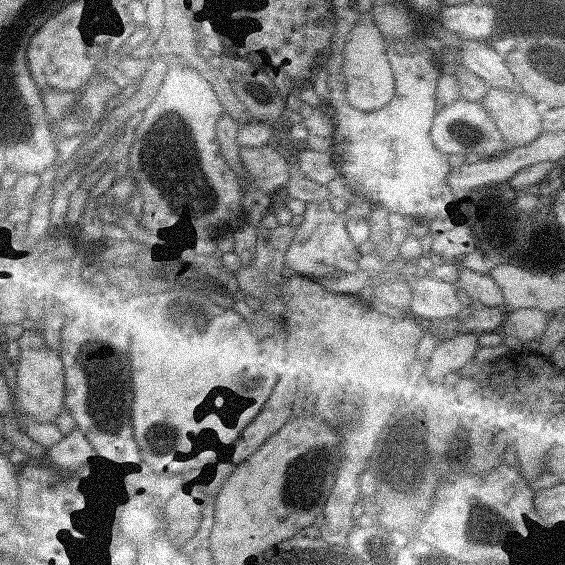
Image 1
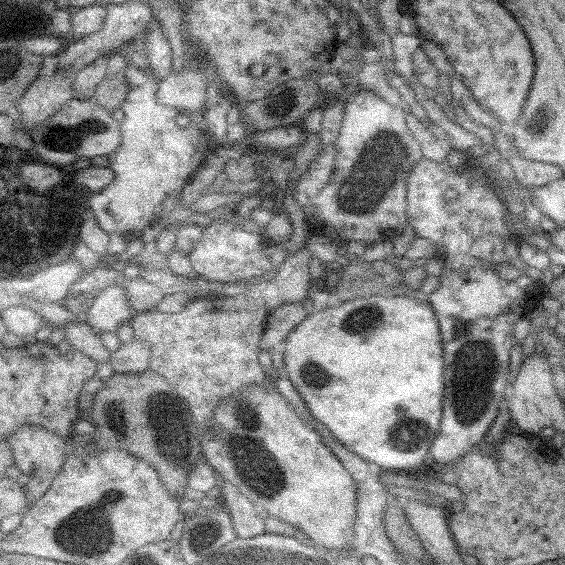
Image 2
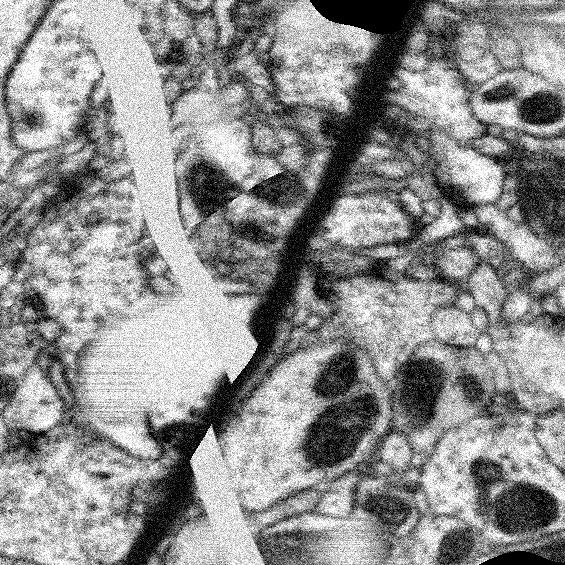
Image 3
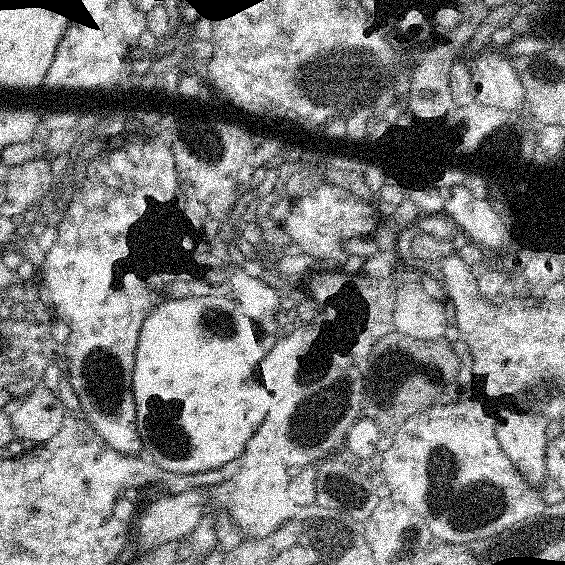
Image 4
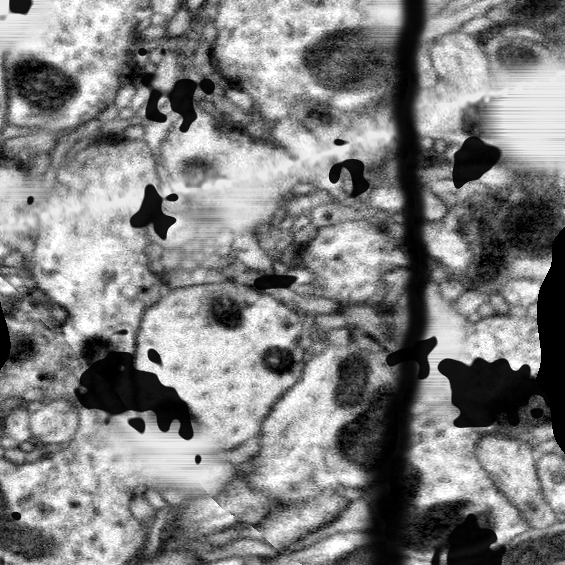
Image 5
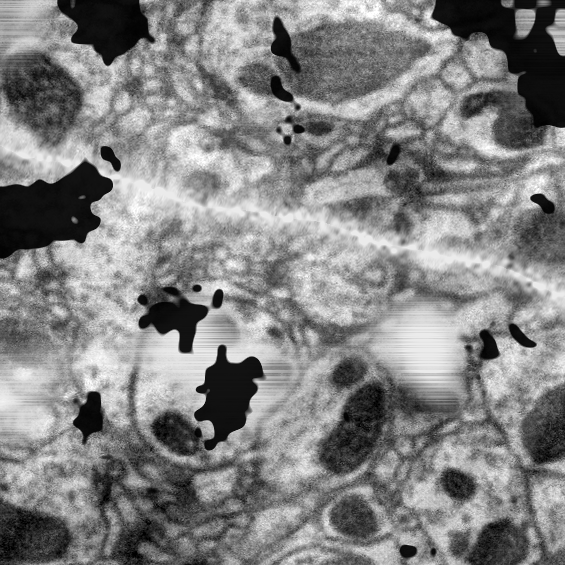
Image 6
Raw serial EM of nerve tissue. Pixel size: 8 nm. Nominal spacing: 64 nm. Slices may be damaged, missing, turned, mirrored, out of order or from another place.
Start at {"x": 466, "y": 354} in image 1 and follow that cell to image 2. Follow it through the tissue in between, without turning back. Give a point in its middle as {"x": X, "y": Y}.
{"x": 84, "y": 340}

